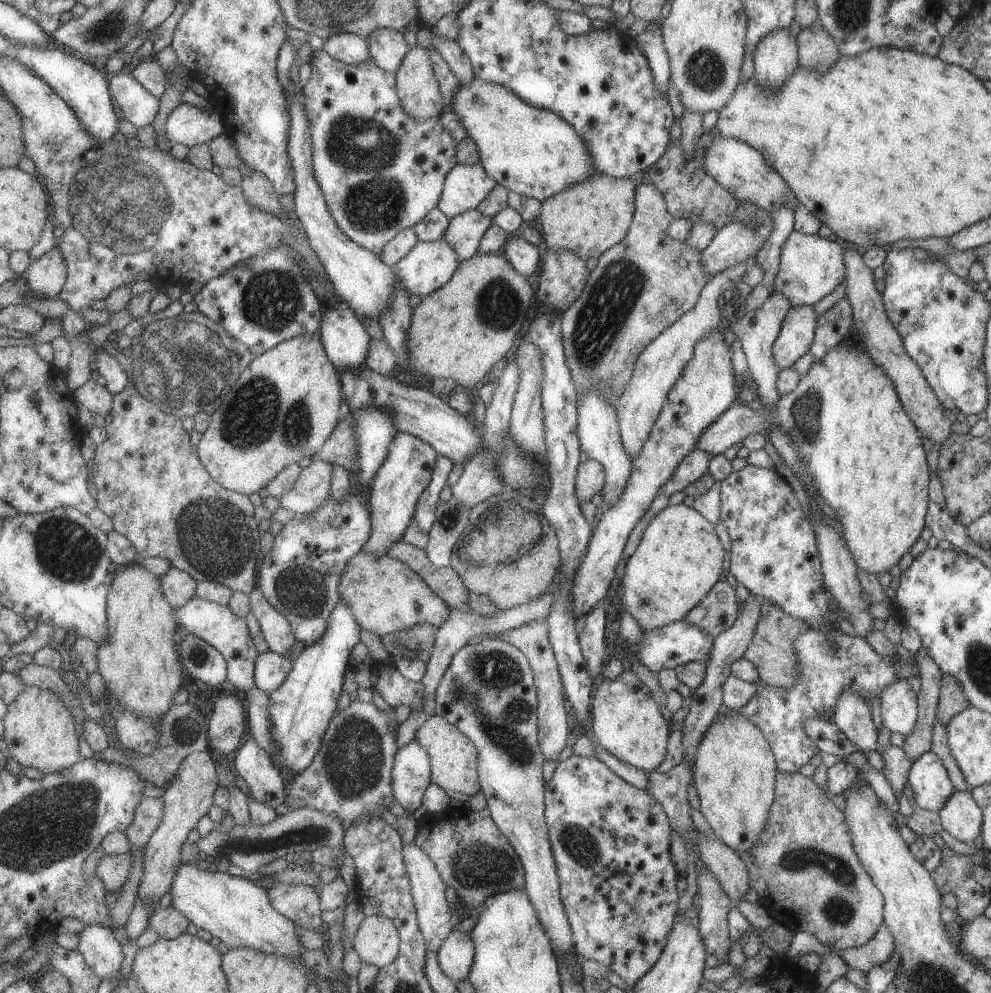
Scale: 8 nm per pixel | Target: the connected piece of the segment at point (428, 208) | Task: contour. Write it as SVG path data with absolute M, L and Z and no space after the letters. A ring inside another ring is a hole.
M315 49L308 59L311 64L311 77L304 84L306 94L306 107L310 116L312 135L314 136L314 169L319 184L322 186L331 212L334 214L338 225L345 231L349 238L368 248L372 253L380 254L388 242L391 242L397 234L405 229L410 229L422 221L442 201L444 186L448 174L458 164L458 143L453 140L451 134L441 126L439 118L417 120L409 115L402 105L402 98L398 91L398 78L396 73L383 70L371 56L369 60L360 65L348 65L339 59L333 58L327 49Z

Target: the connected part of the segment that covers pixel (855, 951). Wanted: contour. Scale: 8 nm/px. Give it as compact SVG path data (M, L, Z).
M881 923L875 934L857 948L848 948L836 953L848 969L855 968L861 972L869 972L871 968L882 965L894 950L894 940L889 928Z

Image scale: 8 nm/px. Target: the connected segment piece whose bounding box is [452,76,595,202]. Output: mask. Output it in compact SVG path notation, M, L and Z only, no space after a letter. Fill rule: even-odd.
M474 76L457 89L452 110L465 128L466 136L475 143L480 165L497 184L509 191L541 202L595 172L590 165L585 143L570 124L551 111L528 105L499 83L485 82Z

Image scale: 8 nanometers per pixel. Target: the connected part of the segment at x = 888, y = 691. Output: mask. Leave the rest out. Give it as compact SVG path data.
M907 679L894 680L879 694L882 726L890 732L909 734L917 716L916 694L911 691Z

